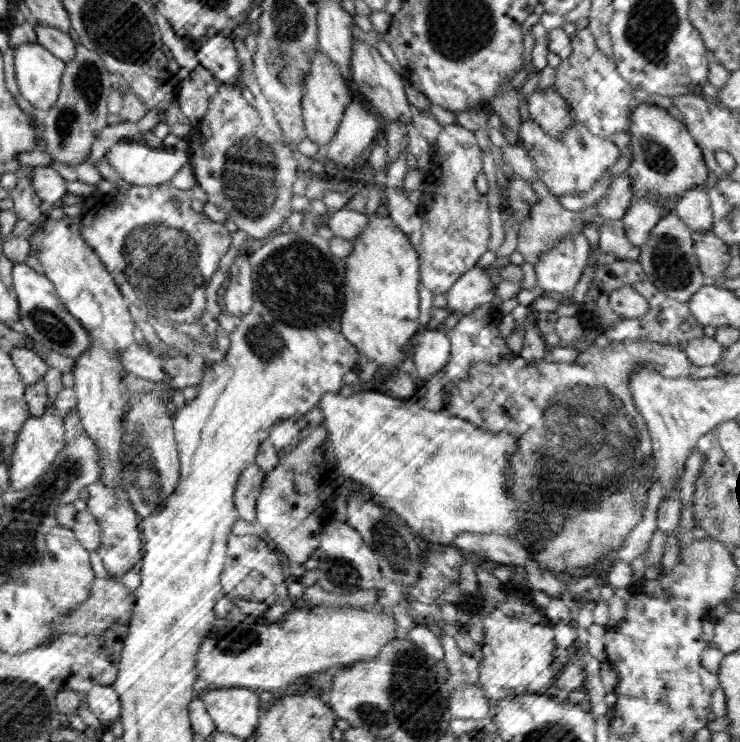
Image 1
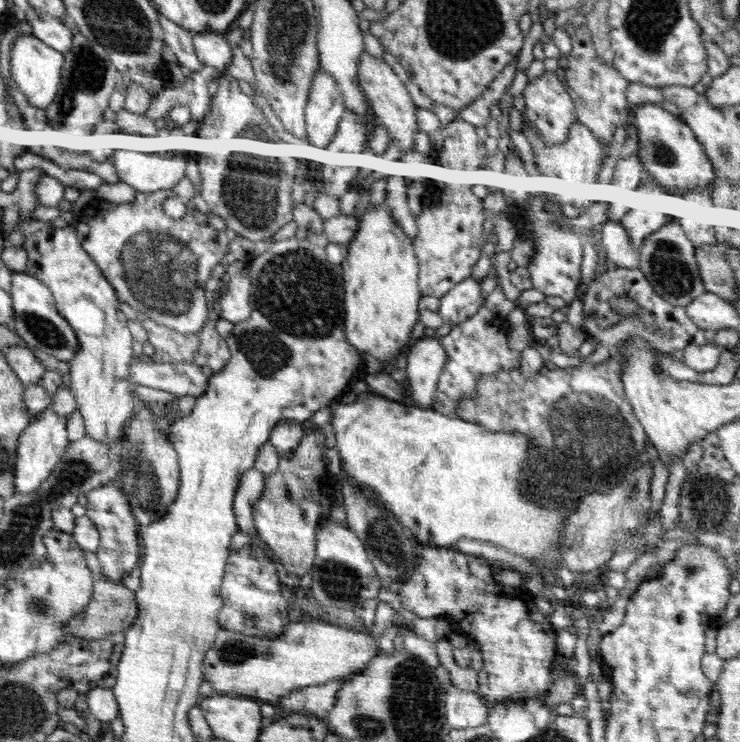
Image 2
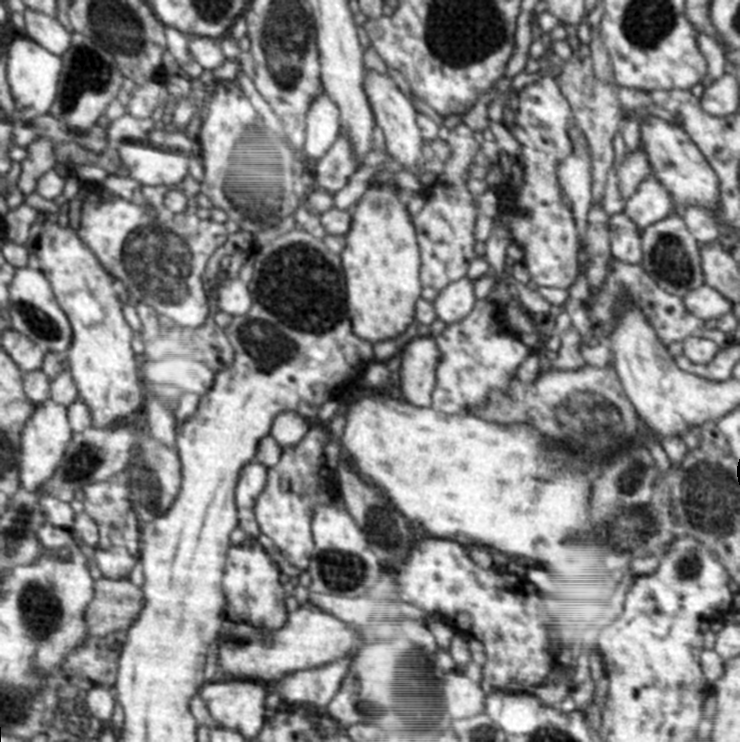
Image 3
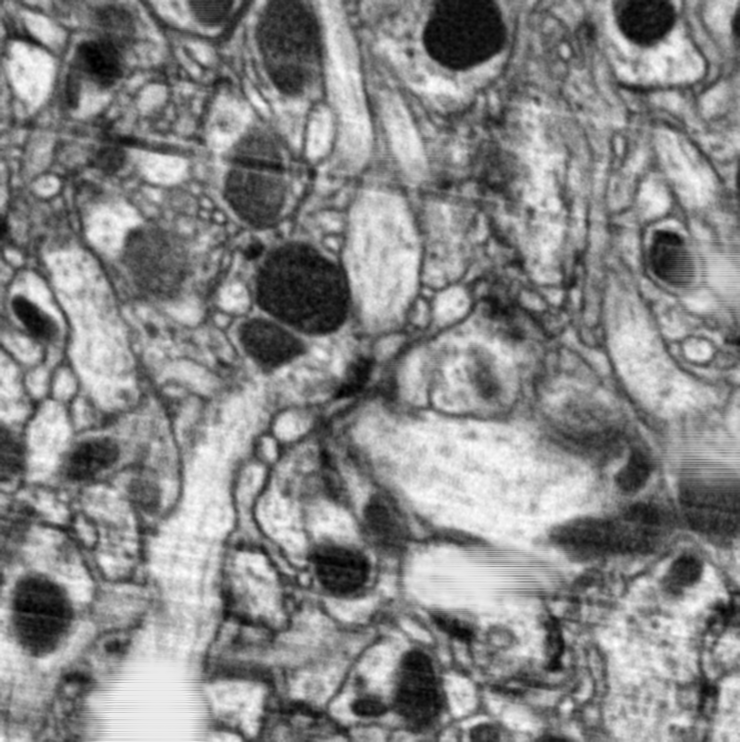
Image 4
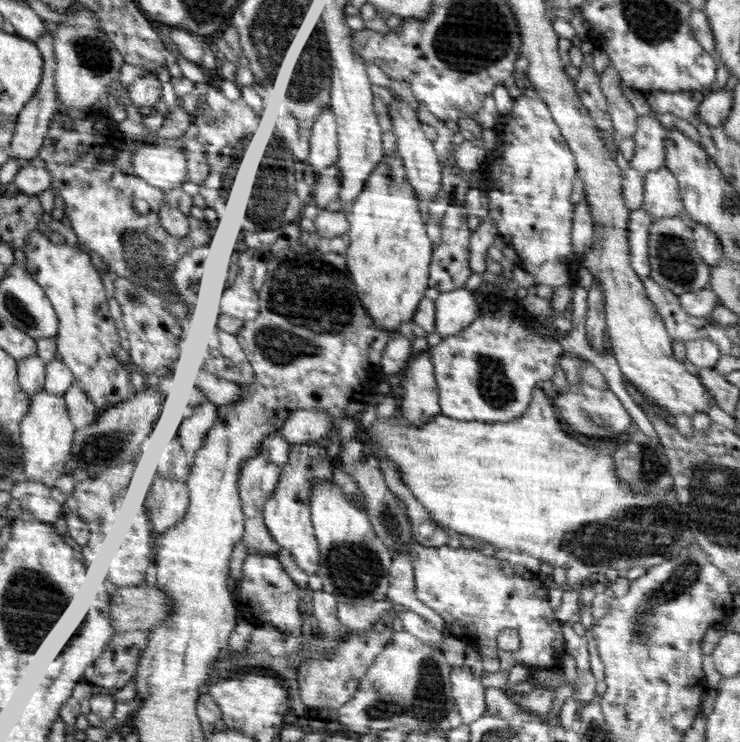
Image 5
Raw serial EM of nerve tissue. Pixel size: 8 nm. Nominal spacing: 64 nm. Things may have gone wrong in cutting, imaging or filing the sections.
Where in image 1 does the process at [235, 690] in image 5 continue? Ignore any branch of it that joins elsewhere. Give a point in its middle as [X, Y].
[235, 712]

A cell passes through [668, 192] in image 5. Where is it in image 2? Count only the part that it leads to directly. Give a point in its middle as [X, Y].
[646, 217]

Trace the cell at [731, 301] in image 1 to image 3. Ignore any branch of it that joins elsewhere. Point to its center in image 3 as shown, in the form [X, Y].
[705, 303]

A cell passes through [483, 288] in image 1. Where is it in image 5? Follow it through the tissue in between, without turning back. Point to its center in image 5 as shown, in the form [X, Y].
[455, 311]

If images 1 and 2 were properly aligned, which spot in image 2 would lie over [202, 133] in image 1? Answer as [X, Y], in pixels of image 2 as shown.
[203, 128]

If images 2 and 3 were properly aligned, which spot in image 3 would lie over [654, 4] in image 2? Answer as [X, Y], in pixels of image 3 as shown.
[653, 10]

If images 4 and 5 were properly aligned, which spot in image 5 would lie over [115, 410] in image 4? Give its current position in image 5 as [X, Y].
[108, 407]

